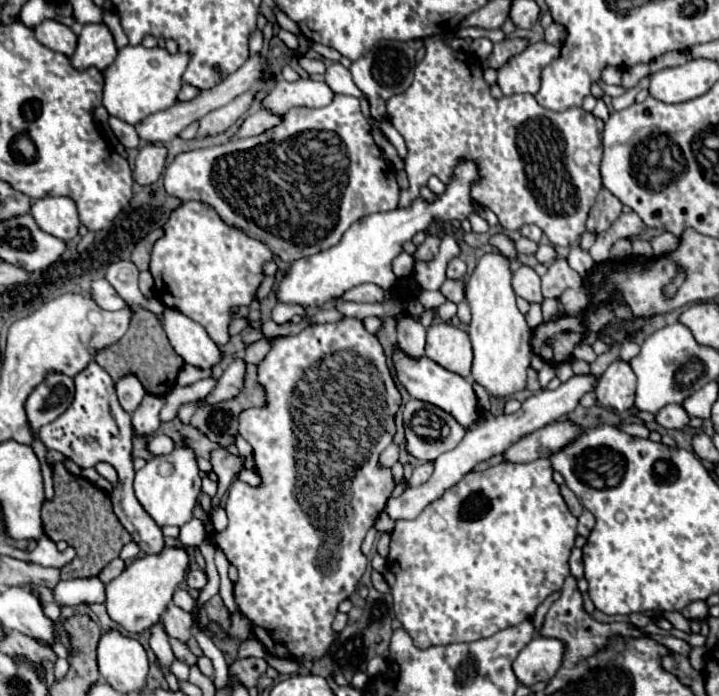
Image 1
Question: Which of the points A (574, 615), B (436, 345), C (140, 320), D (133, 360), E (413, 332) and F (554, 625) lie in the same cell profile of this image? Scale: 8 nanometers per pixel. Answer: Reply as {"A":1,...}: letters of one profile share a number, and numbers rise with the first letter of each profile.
{"A":1,"B":2,"C":3,"D":3,"E":4,"F":1}

